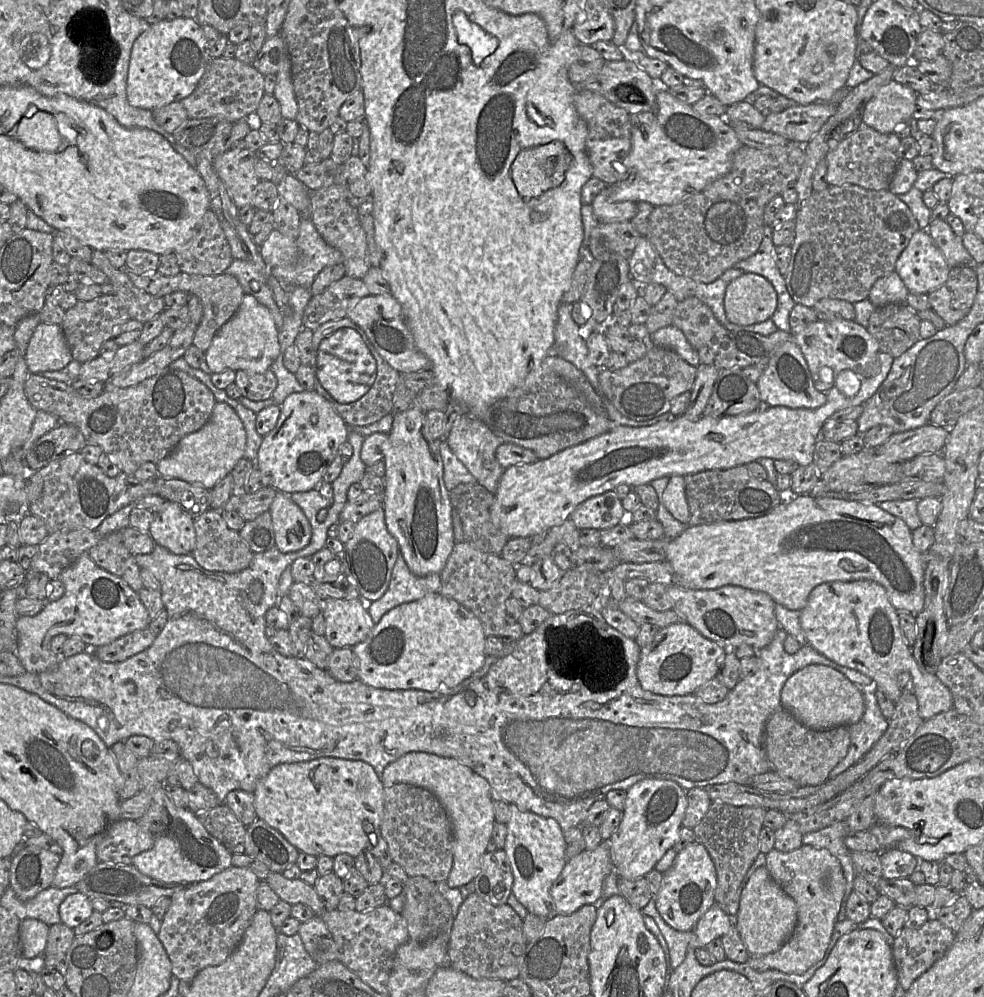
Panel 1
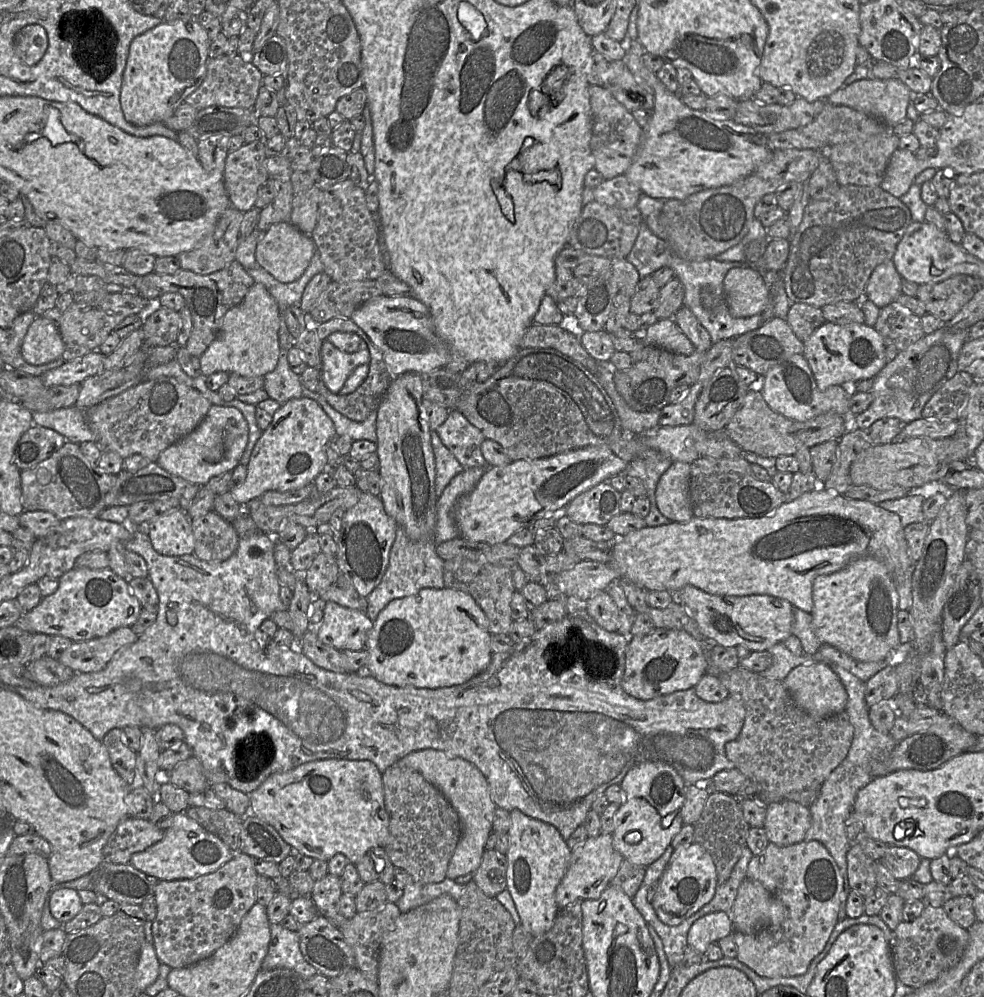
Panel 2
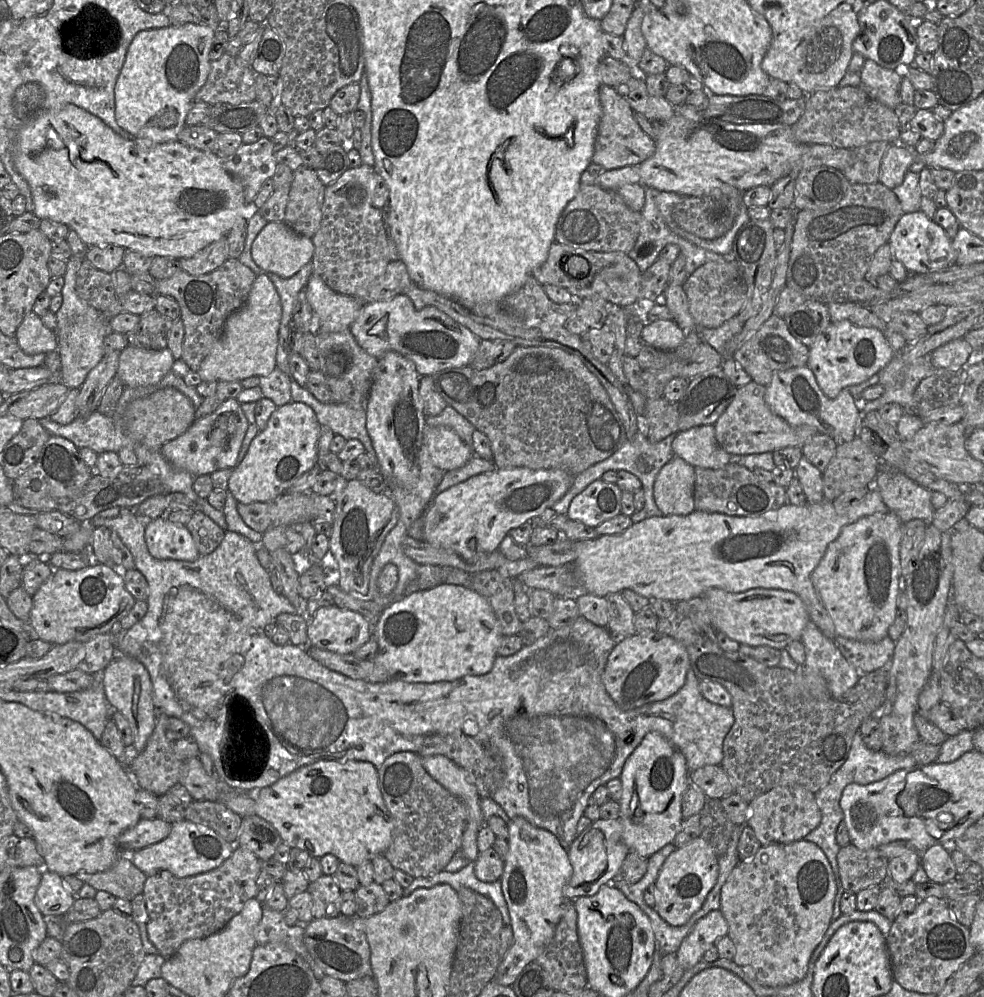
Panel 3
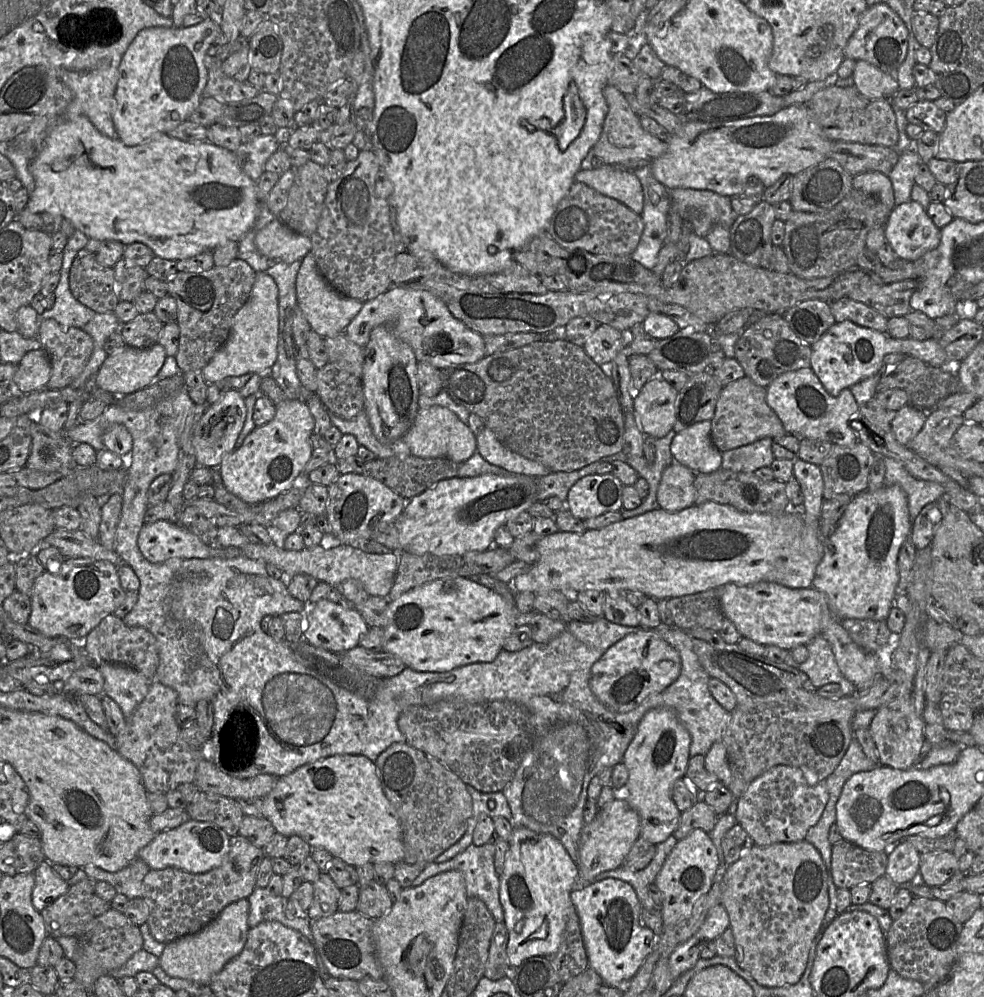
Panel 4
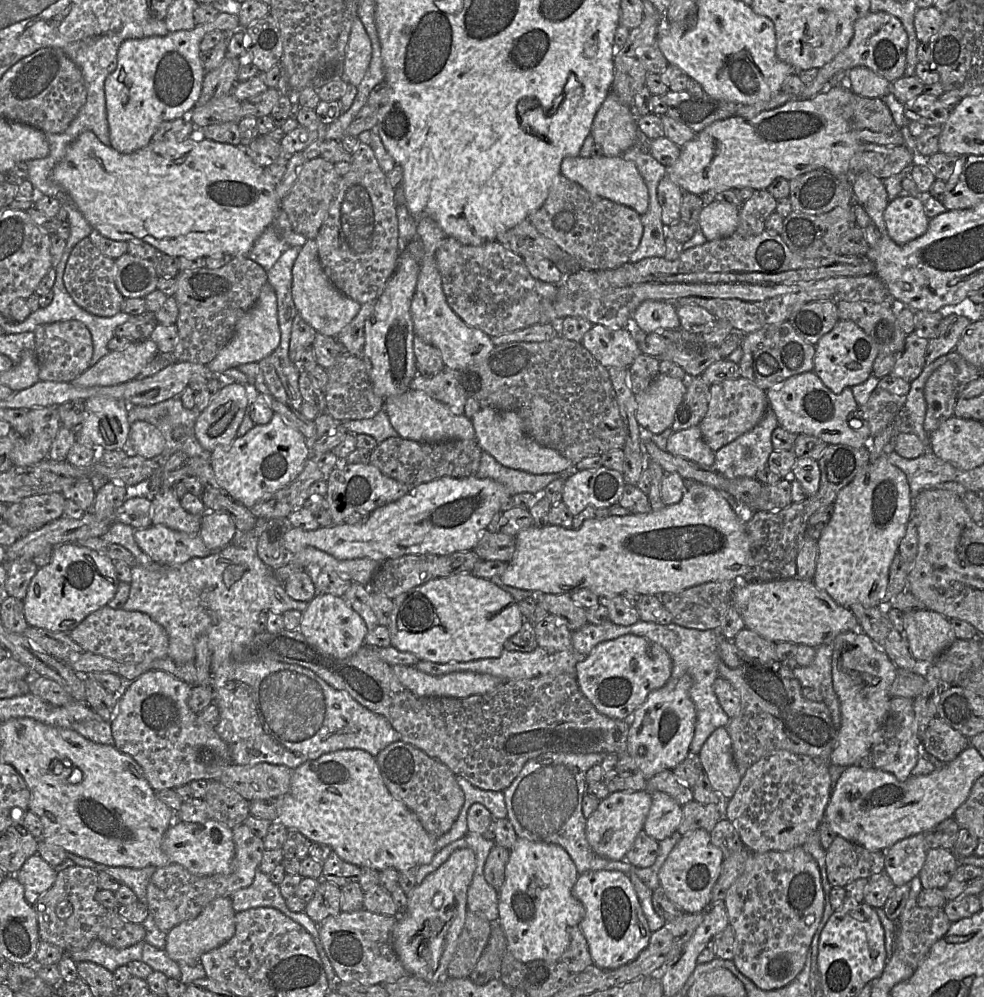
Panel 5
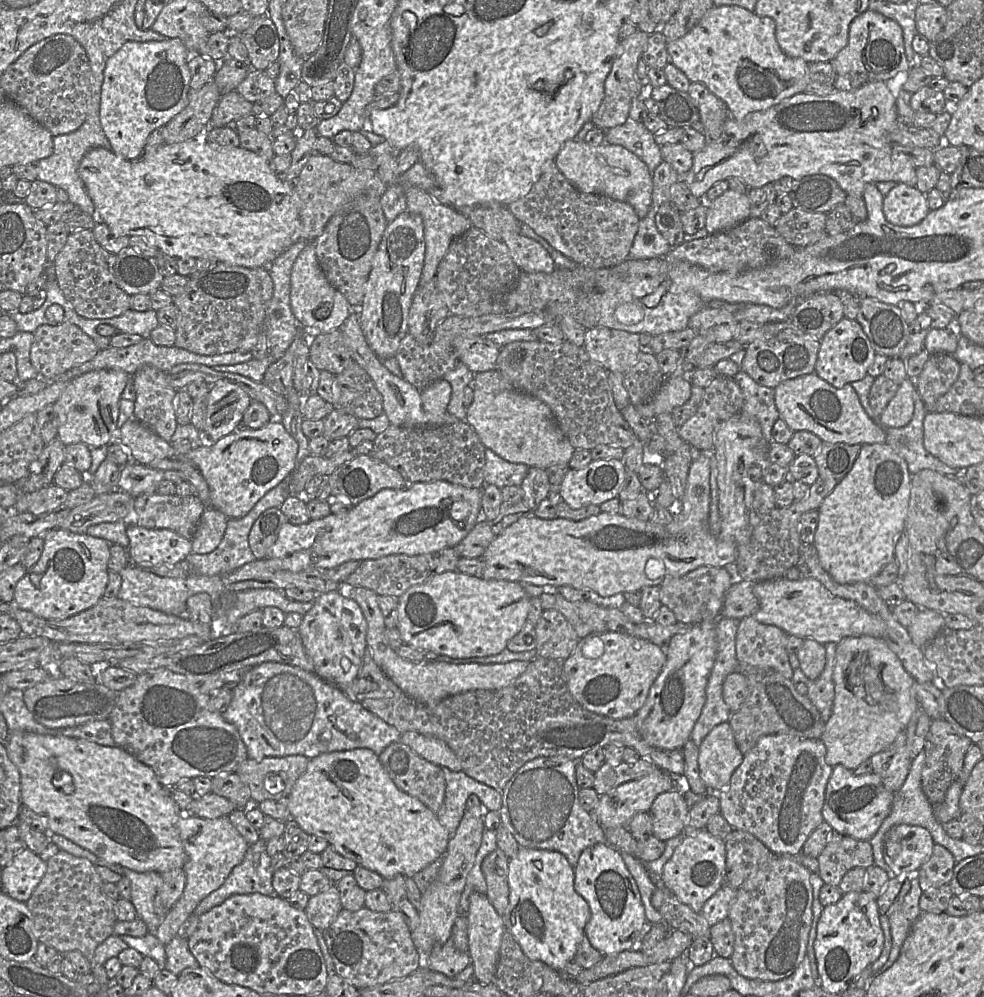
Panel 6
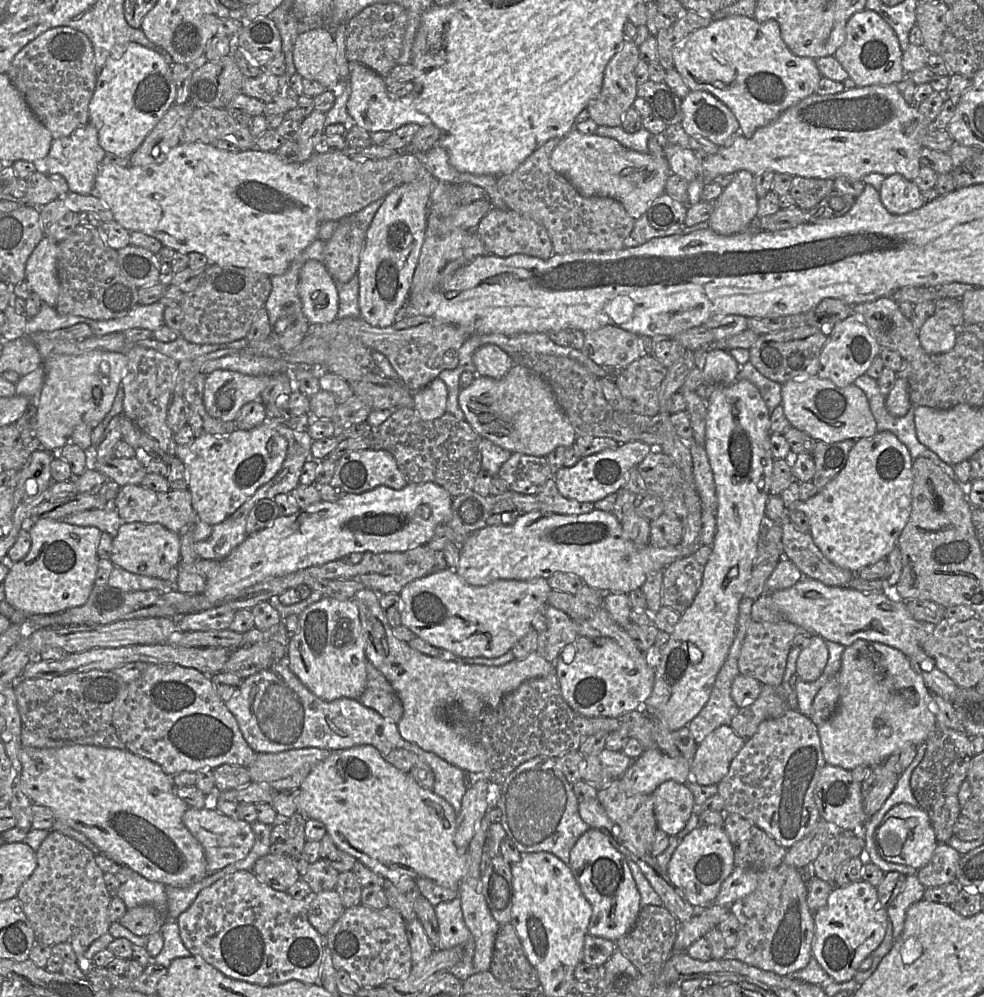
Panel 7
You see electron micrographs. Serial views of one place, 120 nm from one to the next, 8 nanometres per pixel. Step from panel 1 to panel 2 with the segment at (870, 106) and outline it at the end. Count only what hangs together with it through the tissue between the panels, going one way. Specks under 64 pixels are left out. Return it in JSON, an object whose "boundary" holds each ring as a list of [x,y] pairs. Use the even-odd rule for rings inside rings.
{"boundary":[[[873,77],[858,80],[832,93],[827,101],[855,110],[895,126],[907,118],[911,90],[899,79]]]}

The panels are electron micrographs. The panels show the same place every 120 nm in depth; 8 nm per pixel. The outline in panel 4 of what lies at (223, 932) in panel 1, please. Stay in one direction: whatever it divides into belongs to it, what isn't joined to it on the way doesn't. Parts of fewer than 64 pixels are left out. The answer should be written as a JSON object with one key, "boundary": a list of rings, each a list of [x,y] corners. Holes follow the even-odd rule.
{"boundary":[[[238,834],[230,838],[230,851],[223,863],[210,871],[195,874],[173,867],[151,869],[143,879],[142,896],[148,906],[146,923],[151,935],[166,945],[199,932],[226,906],[247,899],[256,888],[256,874],[264,857],[264,849]]]}

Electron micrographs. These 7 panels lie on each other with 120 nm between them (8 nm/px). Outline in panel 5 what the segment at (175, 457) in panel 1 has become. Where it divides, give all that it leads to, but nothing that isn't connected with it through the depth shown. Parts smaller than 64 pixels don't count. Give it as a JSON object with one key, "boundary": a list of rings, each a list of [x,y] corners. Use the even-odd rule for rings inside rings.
{"boundary":[[[223,385],[210,405],[198,416],[194,432],[200,445],[212,452],[217,447],[230,445],[248,407],[244,385]]]}

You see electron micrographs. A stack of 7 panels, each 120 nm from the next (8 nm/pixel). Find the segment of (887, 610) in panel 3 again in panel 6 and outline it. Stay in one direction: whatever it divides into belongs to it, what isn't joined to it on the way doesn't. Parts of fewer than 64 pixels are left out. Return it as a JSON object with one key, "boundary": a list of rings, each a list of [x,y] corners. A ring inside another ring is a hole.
{"boundary":[[[887,443],[862,445],[849,473],[835,486],[817,510],[819,522],[814,547],[823,569],[840,584],[870,582],[895,559],[895,546],[905,530],[908,515],[911,477],[906,461]]]}

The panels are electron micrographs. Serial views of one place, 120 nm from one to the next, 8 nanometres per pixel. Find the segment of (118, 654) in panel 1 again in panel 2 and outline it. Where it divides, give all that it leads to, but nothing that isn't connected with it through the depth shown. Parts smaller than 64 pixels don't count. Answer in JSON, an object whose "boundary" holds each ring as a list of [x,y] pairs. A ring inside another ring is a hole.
{"boundary":[[[130,627],[118,628],[102,638],[73,642],[57,660],[75,673],[99,672],[120,648],[137,639],[138,635]]]}

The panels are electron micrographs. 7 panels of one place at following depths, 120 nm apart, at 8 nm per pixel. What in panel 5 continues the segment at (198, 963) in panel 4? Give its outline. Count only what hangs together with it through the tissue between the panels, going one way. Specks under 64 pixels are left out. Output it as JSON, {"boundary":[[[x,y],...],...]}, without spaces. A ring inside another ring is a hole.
{"boundary":[[[229,897],[214,899],[195,919],[181,922],[167,933],[165,945],[167,955],[178,964],[191,966],[198,964],[204,953],[222,946],[234,936],[235,915]]]}

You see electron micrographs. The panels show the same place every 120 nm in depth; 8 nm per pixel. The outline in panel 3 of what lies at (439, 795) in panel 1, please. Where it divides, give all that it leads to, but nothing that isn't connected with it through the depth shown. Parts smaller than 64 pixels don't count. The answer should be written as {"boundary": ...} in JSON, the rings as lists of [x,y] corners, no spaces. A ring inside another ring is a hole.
{"boundary":[[[443,755],[421,757],[426,771],[444,788],[458,797],[468,811],[468,824],[464,831],[459,852],[468,860],[476,861],[479,855],[477,836],[485,825],[480,806],[480,795],[469,782],[467,772]]]}

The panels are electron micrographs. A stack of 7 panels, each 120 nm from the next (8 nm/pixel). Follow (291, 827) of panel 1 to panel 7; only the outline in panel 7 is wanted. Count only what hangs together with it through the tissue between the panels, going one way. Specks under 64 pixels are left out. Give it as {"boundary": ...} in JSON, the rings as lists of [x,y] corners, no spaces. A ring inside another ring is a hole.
{"boundary":[[[374,746],[332,751],[310,771],[300,788],[298,812],[321,821],[339,849],[354,856],[374,873],[389,880],[429,878],[441,886],[458,890],[467,873],[467,853],[460,853],[454,843],[457,813],[434,791],[423,789],[388,763]]]}

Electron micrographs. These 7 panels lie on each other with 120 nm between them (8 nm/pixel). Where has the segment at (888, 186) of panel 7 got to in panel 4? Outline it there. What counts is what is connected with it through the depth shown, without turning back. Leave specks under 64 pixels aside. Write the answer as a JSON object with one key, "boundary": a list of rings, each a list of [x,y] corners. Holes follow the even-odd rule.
{"boundary":[[[910,200],[892,209],[885,239],[899,258],[914,262],[939,245],[941,233],[926,209]]]}

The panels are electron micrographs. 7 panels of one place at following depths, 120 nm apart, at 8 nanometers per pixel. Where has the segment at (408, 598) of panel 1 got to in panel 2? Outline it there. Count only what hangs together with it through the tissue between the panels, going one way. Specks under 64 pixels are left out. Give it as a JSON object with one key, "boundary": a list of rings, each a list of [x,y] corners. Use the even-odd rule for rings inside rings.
{"boundary":[[[397,527],[396,537],[389,553],[389,563],[381,582],[367,597],[366,614],[374,623],[386,605],[398,598],[408,597],[425,588],[442,589],[444,560],[435,550],[432,540],[414,541],[408,537],[402,527]]]}

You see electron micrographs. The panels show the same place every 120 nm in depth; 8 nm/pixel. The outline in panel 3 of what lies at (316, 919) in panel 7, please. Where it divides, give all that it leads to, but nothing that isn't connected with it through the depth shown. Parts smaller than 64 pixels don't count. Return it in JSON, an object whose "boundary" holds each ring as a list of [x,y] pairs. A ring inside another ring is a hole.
{"boundary":[[[322,874],[317,880],[309,883],[307,891],[312,896],[312,914],[315,919],[341,915],[341,889],[332,875]]]}

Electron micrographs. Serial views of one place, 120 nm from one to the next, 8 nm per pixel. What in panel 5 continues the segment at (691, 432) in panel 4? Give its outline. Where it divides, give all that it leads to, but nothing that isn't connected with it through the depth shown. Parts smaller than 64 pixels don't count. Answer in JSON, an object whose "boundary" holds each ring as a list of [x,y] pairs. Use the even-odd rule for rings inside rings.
{"boundary":[[[699,426],[674,432],[667,440],[666,452],[700,465],[713,466],[715,452],[705,443]]]}

